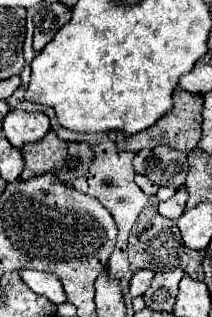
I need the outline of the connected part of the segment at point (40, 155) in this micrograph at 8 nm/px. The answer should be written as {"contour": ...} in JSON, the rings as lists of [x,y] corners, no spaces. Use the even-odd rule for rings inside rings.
{"contour":[[[52,130],[36,144],[22,148],[24,170],[20,180],[30,180],[42,174],[54,174],[60,182],[72,182],[84,176],[92,162],[92,148],[88,144],[64,142]]]}

